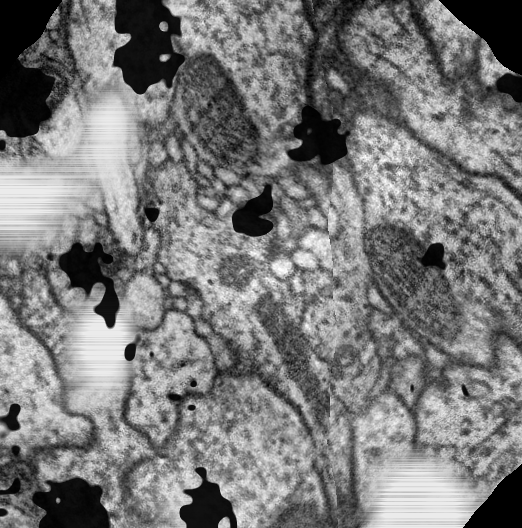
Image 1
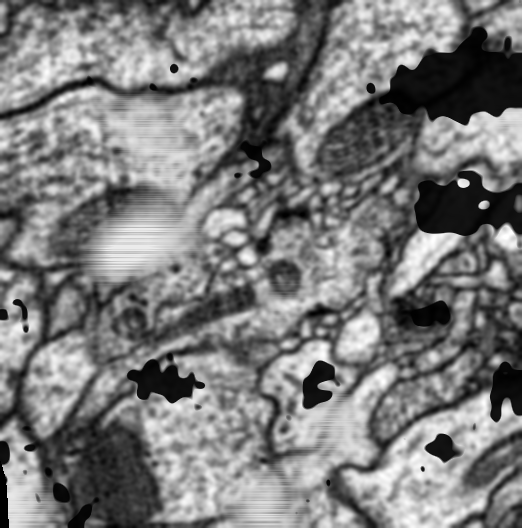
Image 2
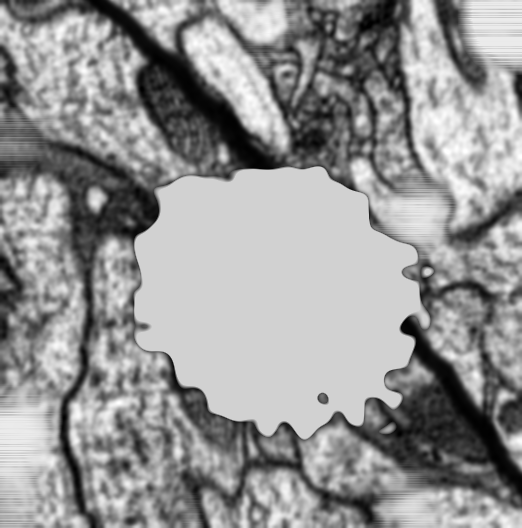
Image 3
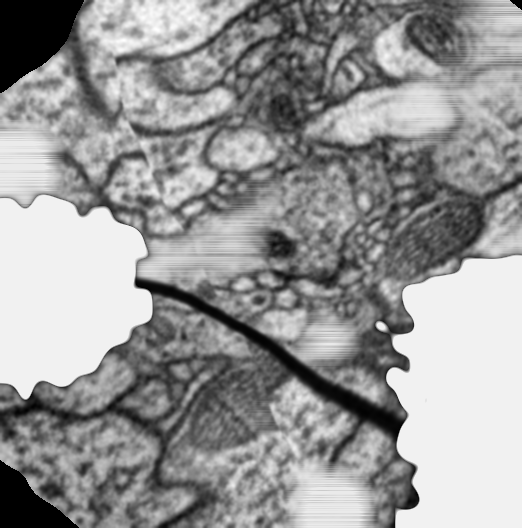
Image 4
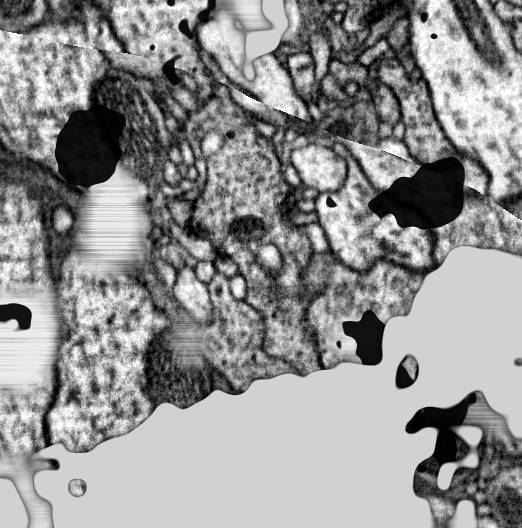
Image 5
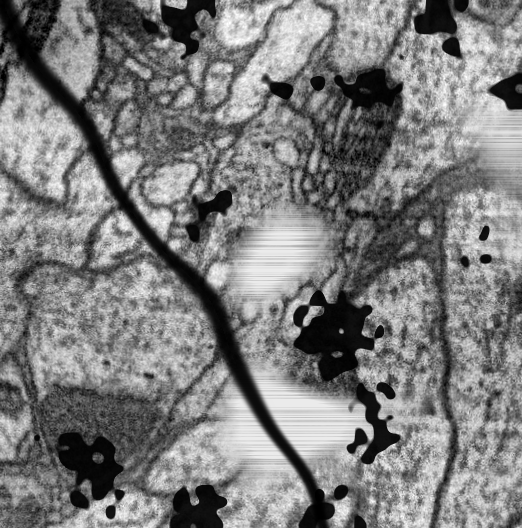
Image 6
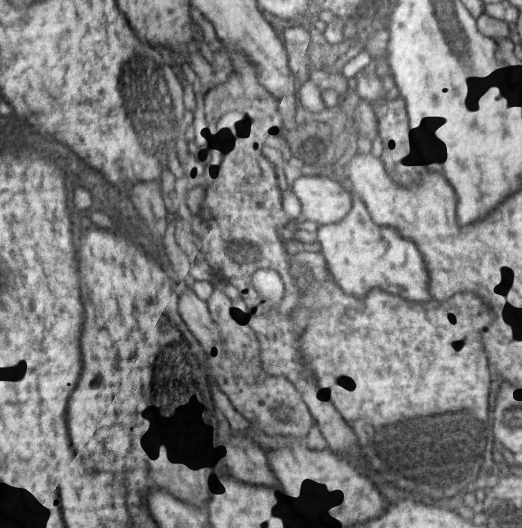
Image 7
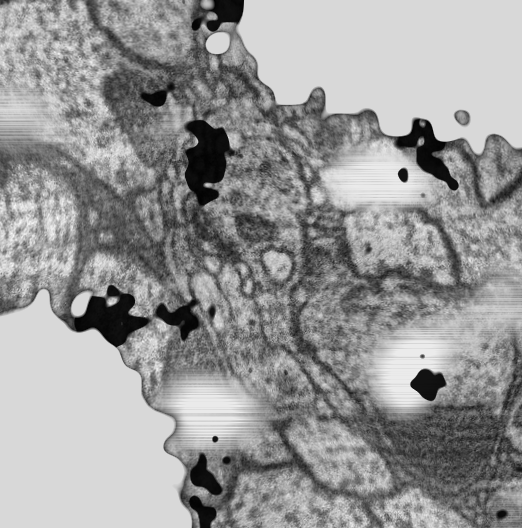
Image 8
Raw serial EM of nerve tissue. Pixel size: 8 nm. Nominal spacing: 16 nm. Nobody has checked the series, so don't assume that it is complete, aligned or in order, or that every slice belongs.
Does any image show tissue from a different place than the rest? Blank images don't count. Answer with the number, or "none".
none

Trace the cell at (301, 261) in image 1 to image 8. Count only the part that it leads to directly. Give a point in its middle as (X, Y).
(212, 264)

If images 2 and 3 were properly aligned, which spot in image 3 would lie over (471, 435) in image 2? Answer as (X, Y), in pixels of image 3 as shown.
(439, 81)

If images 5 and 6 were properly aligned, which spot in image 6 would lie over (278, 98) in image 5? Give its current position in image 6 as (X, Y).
(246, 99)

